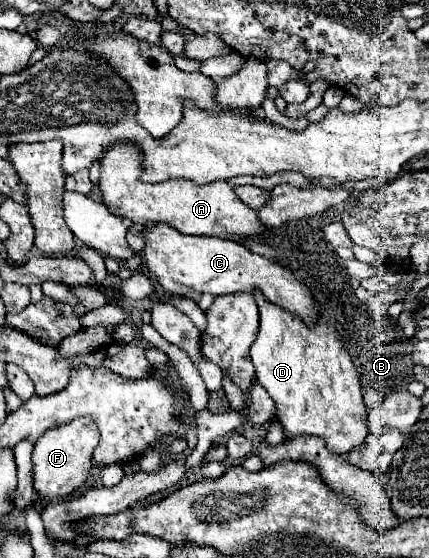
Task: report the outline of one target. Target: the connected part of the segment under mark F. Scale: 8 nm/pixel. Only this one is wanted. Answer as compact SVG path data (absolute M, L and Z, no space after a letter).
M79 417L67 425L49 429L33 449L33 489L41 497L67 497L85 485L91 473L91 457L99 443L99 429L87 417Z

